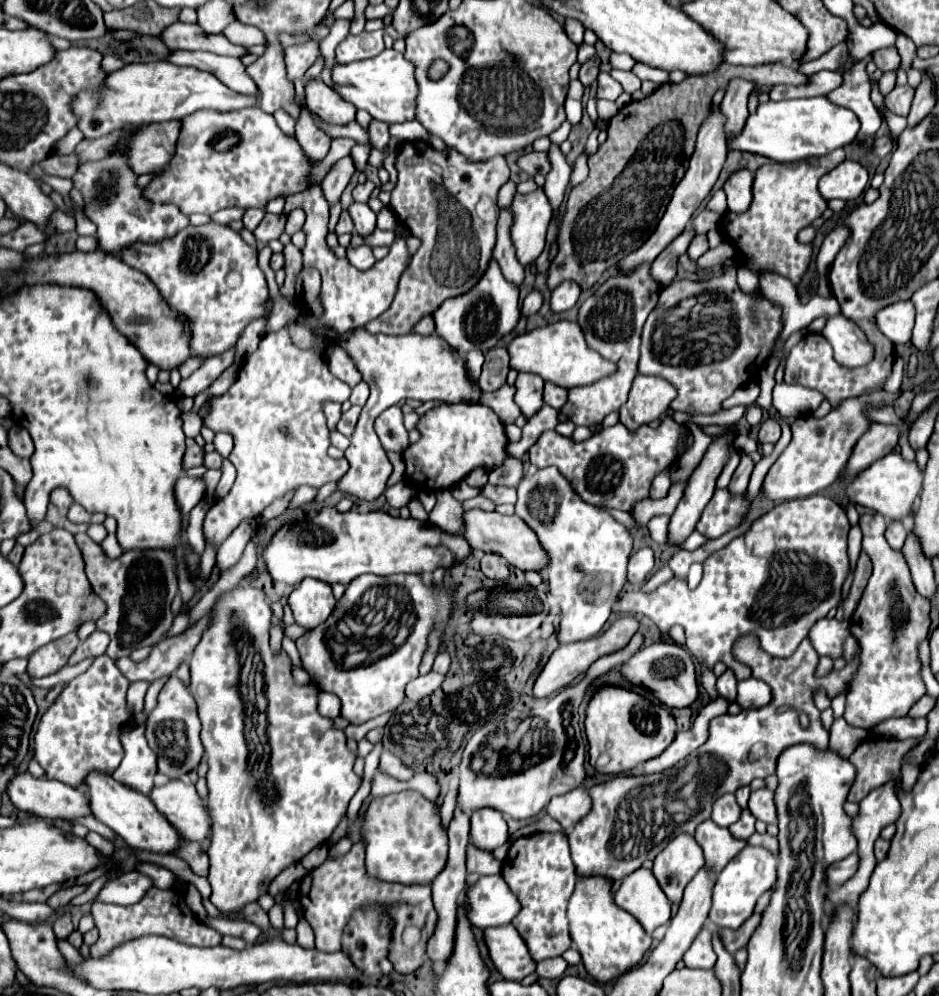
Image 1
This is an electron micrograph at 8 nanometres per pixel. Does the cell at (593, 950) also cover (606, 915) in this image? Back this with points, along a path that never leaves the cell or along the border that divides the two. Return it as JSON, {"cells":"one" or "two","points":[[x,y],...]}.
{"cells":"one","points":[[608,929]]}

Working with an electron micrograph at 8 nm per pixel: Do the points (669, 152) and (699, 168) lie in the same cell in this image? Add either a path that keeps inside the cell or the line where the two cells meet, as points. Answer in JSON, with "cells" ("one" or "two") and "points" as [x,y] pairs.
{"cells":"two","points":[[671,198],[678,183],[684,178],[688,170],[689,162],[695,149],[697,132],[701,124]]}

